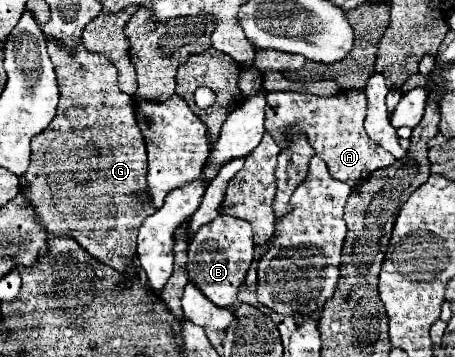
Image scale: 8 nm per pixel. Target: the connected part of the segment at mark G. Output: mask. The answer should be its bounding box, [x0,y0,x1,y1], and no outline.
[26,36,154,272]

